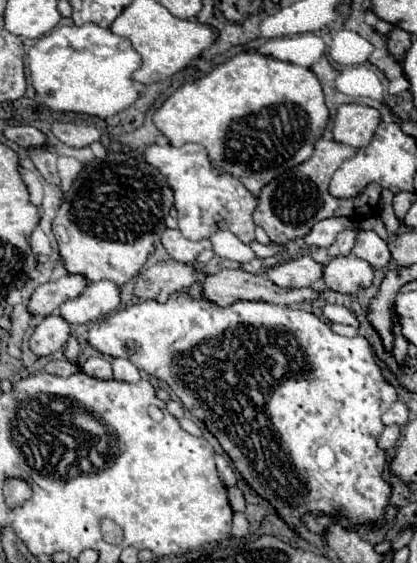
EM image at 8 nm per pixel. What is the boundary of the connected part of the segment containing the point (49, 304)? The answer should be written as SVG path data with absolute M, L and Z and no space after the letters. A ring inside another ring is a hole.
M67 274L53 284L43 284L33 292L29 300L29 310L37 316L53 314L61 306L61 302L79 296L81 290L85 290L85 286L89 286L89 280L81 278L81 274Z

